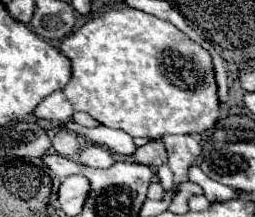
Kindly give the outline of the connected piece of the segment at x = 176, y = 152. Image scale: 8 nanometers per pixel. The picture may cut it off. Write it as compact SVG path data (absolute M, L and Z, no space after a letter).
M162 135L158 141L168 149L168 167L174 173L174 183L178 185L182 181L188 181L188 167L202 151L200 139L196 135Z

